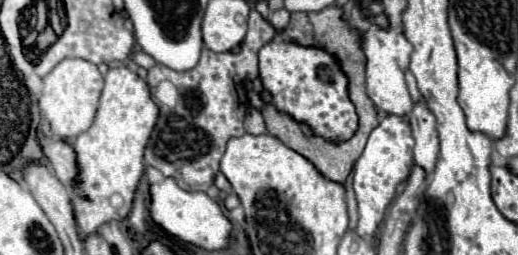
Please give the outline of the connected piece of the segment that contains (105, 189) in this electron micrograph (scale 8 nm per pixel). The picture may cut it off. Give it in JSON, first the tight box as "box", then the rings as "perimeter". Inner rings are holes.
{"box":[73,67,159,235],"perimeter":[[[111,67],[93,125],[73,141],[77,151],[77,183],[73,185],[73,211],[85,235],[95,233],[103,223],[121,221],[131,211],[133,195],[143,175],[143,149],[157,123],[159,107],[151,99],[151,89],[129,67]]]}

